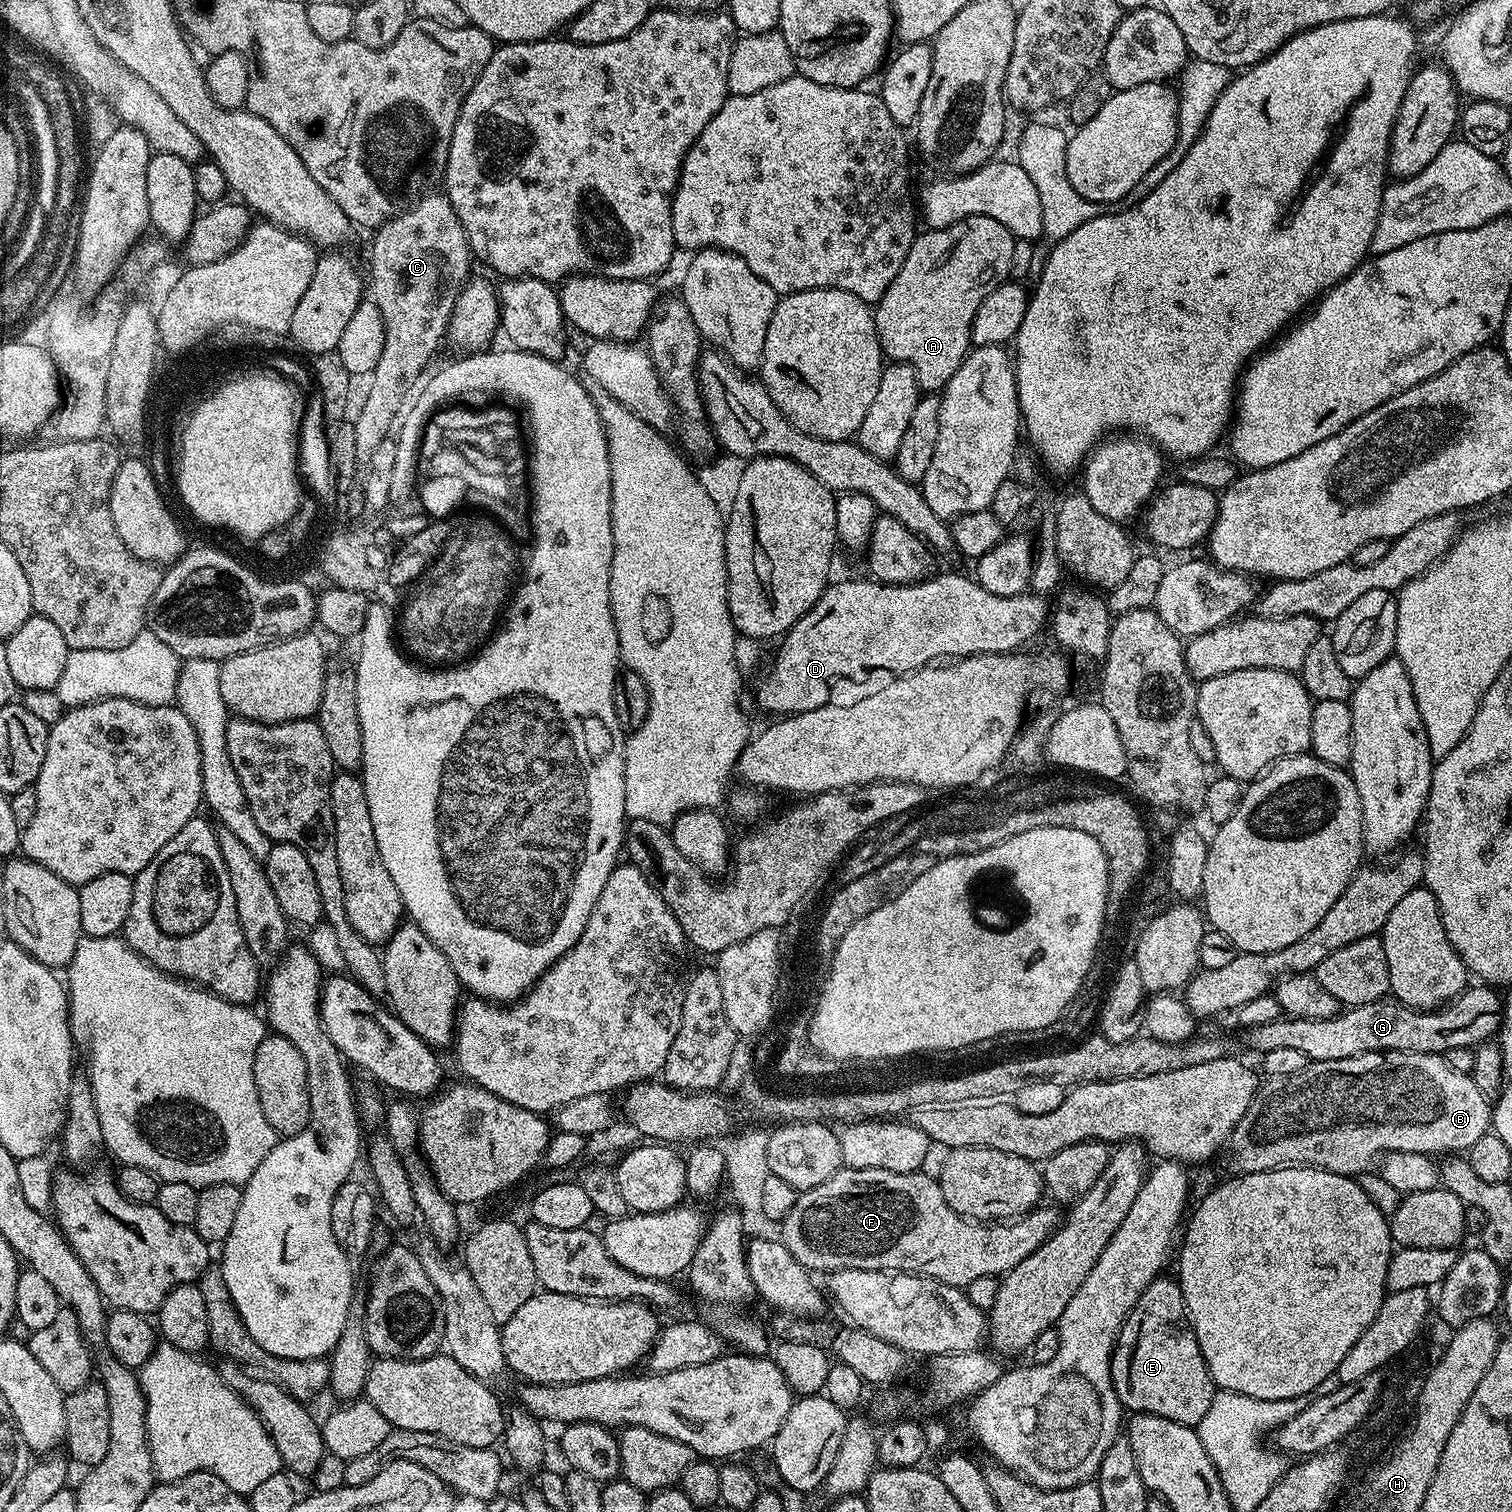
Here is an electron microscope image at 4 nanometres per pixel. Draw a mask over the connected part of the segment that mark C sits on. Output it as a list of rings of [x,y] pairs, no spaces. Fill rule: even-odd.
[[[432,195],[421,196],[412,207],[392,220],[387,220],[385,224],[381,224],[375,229],[373,235],[376,237],[372,240],[372,257],[368,260],[368,272],[366,268],[366,288],[371,300],[375,302],[382,314],[386,342],[382,344],[382,358],[378,358],[378,366],[374,366],[374,370],[367,377],[368,393],[364,396],[364,405],[361,406],[360,413],[354,416],[354,434],[356,435],[354,447],[358,450],[358,469],[360,470],[367,469],[370,458],[374,458],[375,448],[382,441],[389,439],[410,393],[425,375],[424,367],[431,362],[432,355],[439,350],[440,342],[443,343],[456,305],[456,297],[460,289],[468,283],[470,279],[468,271],[471,270],[472,264],[474,265],[466,230],[462,230],[462,222],[454,206],[450,206],[447,195]]]

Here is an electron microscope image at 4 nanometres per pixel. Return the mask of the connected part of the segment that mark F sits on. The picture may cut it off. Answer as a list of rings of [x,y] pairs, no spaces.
[[[841,1167],[840,1171],[834,1173],[822,1186],[809,1188],[797,1195],[790,1214],[786,1214],[786,1218],[782,1222],[782,1234],[779,1239],[784,1241],[784,1245],[788,1247],[790,1254],[794,1254],[794,1258],[798,1258],[798,1262],[802,1267],[816,1274],[819,1274],[819,1272],[824,1272],[823,1274],[834,1273],[839,1268],[857,1268],[858,1270],[874,1270],[875,1272],[911,1272],[914,1276],[929,1276],[935,1280],[942,1281],[943,1284],[967,1289],[968,1284],[974,1282],[974,1278],[1003,1277],[1005,1272],[1014,1270],[1014,1266],[1018,1266],[1018,1262],[1022,1262],[1022,1258],[1034,1254],[1034,1250],[1038,1250],[1038,1246],[1042,1246],[1053,1236],[1062,1223],[1062,1212],[1059,1212],[1056,1208],[1044,1207],[1037,1206],[1031,1212],[1026,1212],[1023,1216],[1013,1218],[1007,1222],[977,1222],[971,1218],[958,1215],[948,1205],[940,1189],[940,1181],[937,1177],[927,1176],[921,1171],[898,1174],[890,1170],[874,1170],[873,1168],[858,1170],[857,1168]]]

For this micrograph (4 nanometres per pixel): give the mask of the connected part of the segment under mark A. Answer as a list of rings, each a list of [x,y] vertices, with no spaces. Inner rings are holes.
[[[968,216],[954,224],[954,232],[951,224],[950,234],[942,234],[942,228],[921,231],[910,246],[910,254],[906,254],[902,270],[898,270],[894,282],[890,282],[886,294],[882,294],[882,298],[875,305],[874,315],[881,353],[889,361],[910,365],[920,383],[921,393],[936,394],[944,389],[968,355],[972,344],[974,314],[978,314],[978,306],[982,306],[986,294],[990,294],[990,290],[1009,279],[1017,242],[1010,230],[1002,226],[1002,222],[994,222],[994,218],[989,216]],[[972,250],[974,268],[950,268],[950,262],[956,262],[956,258],[958,264],[970,264]]]

